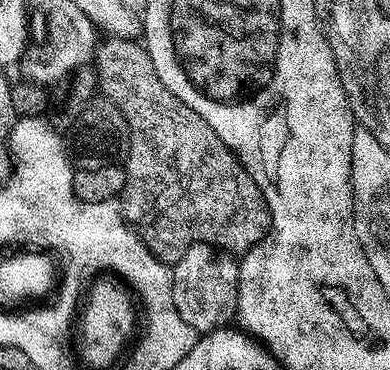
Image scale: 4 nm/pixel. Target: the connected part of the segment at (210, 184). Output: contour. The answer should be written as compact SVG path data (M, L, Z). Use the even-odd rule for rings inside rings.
M105 37L95 48L95 76L100 94L117 106L127 121L129 146L123 156L125 184L119 196L121 215L162 263L175 264L193 243L206 243L219 251L240 257L251 250L271 226L269 207L259 185L237 159L237 154L195 113L187 109L155 73L147 49L137 39Z

